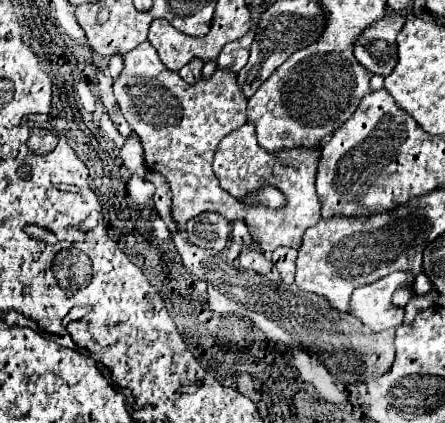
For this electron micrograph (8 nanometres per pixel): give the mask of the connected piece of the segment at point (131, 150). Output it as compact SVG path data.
M131 132L129 138L125 138L125 144L121 148L121 156L127 164L131 164L131 170L137 174L137 176L145 176L149 172L147 164L145 164L145 156L143 156L143 146L141 146L141 138Z

